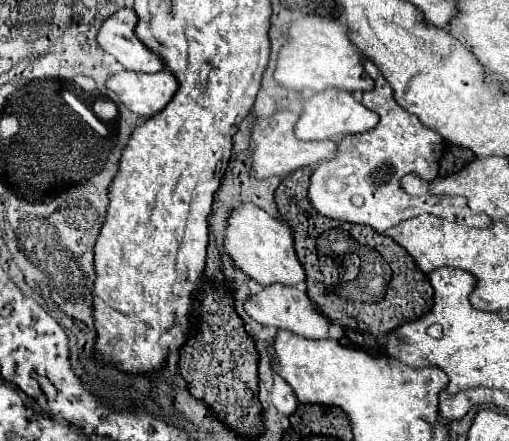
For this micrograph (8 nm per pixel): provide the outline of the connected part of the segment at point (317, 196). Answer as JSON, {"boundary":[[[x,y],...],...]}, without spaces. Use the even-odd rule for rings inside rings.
{"boundary":[[[364,59],[364,69],[374,79],[376,87],[372,91],[362,93],[362,105],[376,111],[380,115],[380,121],[374,129],[366,133],[346,135],[338,143],[338,155],[316,167],[308,189],[312,207],[324,217],[340,219],[346,223],[364,223],[380,233],[422,213],[446,217],[466,227],[488,229],[492,225],[490,217],[486,217],[484,213],[472,213],[464,197],[450,197],[450,195],[412,197],[402,191],[400,179],[406,173],[414,171],[418,177],[426,181],[436,179],[438,161],[444,151],[444,139],[438,137],[436,131],[424,127],[418,121],[418,117],[414,117],[394,101],[390,83],[386,83],[380,69],[370,59]]]}

